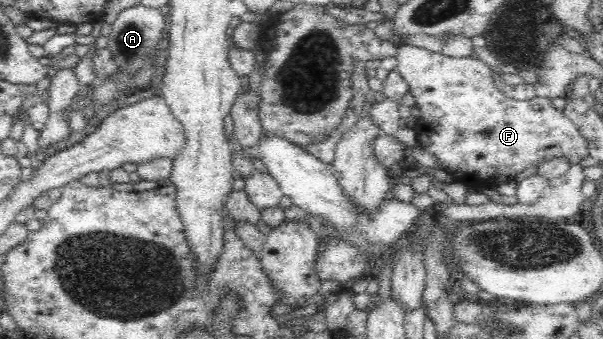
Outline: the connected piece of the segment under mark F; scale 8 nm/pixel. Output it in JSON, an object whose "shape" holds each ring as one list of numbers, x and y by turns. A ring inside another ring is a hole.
{"shape":[[411,45,399,47,395,56,398,61,396,69,409,84,411,95,419,107,420,117,413,123,418,145,437,159,443,175,456,179,466,188,479,191,481,187,491,189,509,183,517,173,555,157,570,165,581,163,587,157,587,140,564,110,554,107,551,98,536,95,529,100,517,100,501,93,503,90,495,83,495,72,489,68,485,58,441,55]]}

